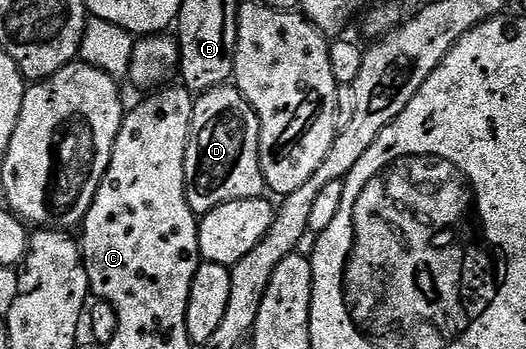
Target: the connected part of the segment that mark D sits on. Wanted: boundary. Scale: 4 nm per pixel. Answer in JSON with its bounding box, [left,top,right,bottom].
[186,84,266,215]

